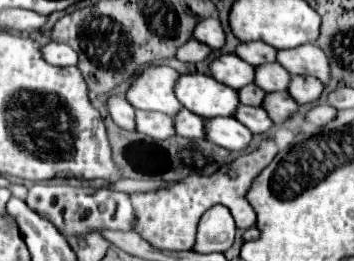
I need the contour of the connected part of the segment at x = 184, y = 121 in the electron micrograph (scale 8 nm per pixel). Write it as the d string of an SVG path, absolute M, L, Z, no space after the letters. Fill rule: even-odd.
M183 109L175 115L175 129L177 135L187 139L205 139L205 121L191 113L189 109Z

